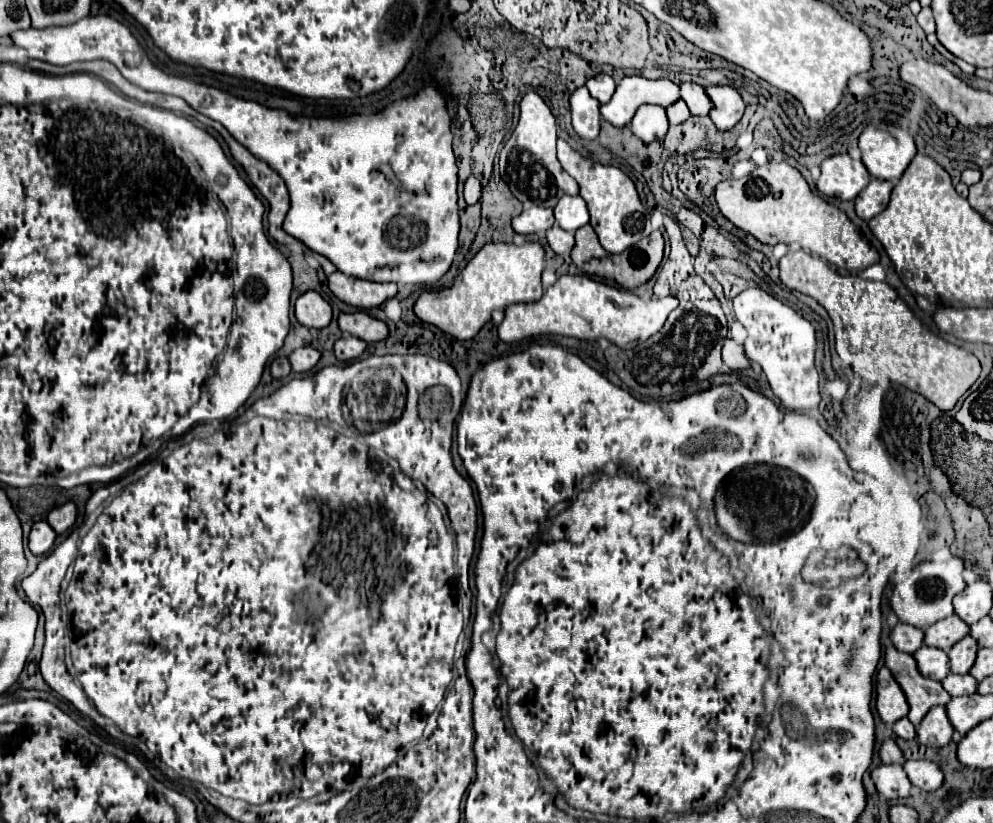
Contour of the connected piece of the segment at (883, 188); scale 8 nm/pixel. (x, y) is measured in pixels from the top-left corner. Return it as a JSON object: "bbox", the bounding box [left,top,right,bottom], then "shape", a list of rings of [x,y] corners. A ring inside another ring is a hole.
{"bbox":[854,179,894,221],"shape":[[[870,179],[870,183],[860,191],[860,195],[854,201],[856,203],[856,215],[860,219],[868,221],[874,215],[878,215],[880,211],[884,211],[884,207],[888,205],[892,189],[894,189],[892,181]]]}

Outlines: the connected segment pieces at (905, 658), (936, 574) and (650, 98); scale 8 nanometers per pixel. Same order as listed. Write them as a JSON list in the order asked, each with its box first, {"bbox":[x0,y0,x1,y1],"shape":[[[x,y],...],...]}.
[{"bbox":[884,641,950,725],"shape":[[[886,641],[884,647],[886,647],[884,665],[892,671],[892,677],[906,695],[906,701],[910,705],[906,717],[912,721],[912,725],[918,725],[934,705],[946,705],[950,701],[950,695],[938,681],[918,675],[918,667],[912,655],[894,649],[890,641]]]},{"bbox":[890,557,966,627],"shape":[[[950,557],[946,561],[924,561],[912,569],[912,573],[894,585],[894,591],[890,595],[890,607],[898,615],[900,621],[914,625],[914,627],[928,627],[948,615],[954,613],[952,609],[952,597],[958,595],[966,583],[962,579],[962,559]]]},{"bbox":[600,75,680,127],"shape":[[[640,75],[624,77],[616,93],[606,105],[600,105],[602,117],[614,127],[624,127],[632,121],[636,109],[644,103],[654,103],[668,107],[680,97],[680,89],[670,79],[644,79]]]}]

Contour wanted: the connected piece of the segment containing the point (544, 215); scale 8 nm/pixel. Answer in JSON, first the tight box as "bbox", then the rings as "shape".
{"bbox":[512,207,554,235],"shape":[[[530,207],[528,211],[522,211],[518,217],[512,219],[514,231],[522,235],[546,231],[552,225],[554,225],[554,213],[552,209],[546,209],[546,207]]]}

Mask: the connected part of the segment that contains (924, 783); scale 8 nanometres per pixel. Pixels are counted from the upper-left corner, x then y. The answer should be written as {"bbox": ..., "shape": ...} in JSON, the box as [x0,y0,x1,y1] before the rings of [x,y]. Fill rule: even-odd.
{"bbox":[904,761,944,791],"shape":[[[906,761],[904,771],[912,785],[922,791],[936,791],[944,781],[940,767],[932,761]]]}

